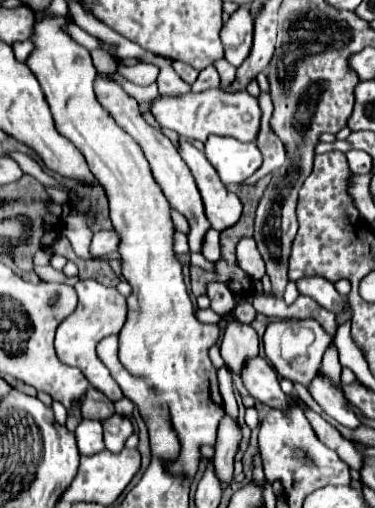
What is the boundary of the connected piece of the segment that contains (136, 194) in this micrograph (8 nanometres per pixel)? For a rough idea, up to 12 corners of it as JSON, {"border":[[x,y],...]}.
{"border":[[66,18],[26,60],[86,158],[132,286],[120,362],[170,412],[192,480],[224,400],[142,148],[102,114]]}

